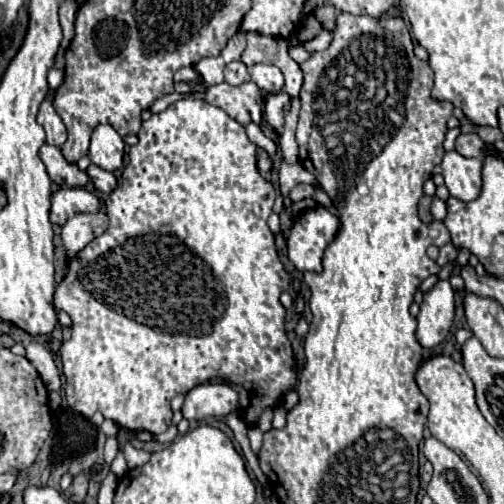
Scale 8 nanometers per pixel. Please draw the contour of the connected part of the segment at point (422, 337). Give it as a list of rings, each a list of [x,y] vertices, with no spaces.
[[[437,280],[431,290],[423,294],[421,312],[417,316],[417,338],[423,348],[437,346],[447,334],[453,324],[455,316],[455,302],[453,302],[453,288],[447,280]]]

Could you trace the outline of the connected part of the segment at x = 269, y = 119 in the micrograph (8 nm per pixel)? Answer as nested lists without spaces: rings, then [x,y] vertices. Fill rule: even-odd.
[[[284,92],[269,94],[265,100],[265,122],[273,128],[275,134],[283,134],[284,129],[284,105],[286,98],[290,96]]]

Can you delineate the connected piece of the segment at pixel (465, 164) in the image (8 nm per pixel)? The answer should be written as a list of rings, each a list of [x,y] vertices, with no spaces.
[[[457,150],[445,152],[441,160],[445,186],[451,196],[471,202],[479,196],[481,190],[481,166],[483,162],[477,158],[465,158]]]

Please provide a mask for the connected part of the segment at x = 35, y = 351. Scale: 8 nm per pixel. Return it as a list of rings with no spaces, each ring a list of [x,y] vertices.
[[[31,342],[27,348],[25,348],[25,358],[35,366],[35,370],[41,374],[43,382],[47,384],[49,390],[55,390],[59,392],[61,390],[61,380],[59,380],[59,370],[49,354],[49,350],[45,350],[41,344],[37,342]]]

